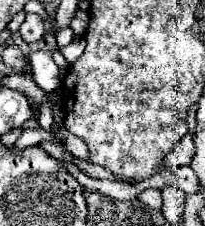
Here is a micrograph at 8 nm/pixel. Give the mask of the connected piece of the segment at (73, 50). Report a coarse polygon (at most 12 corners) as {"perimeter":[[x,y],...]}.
{"perimeter":[[84,37],[62,47],[62,55],[72,63],[84,49]]}

